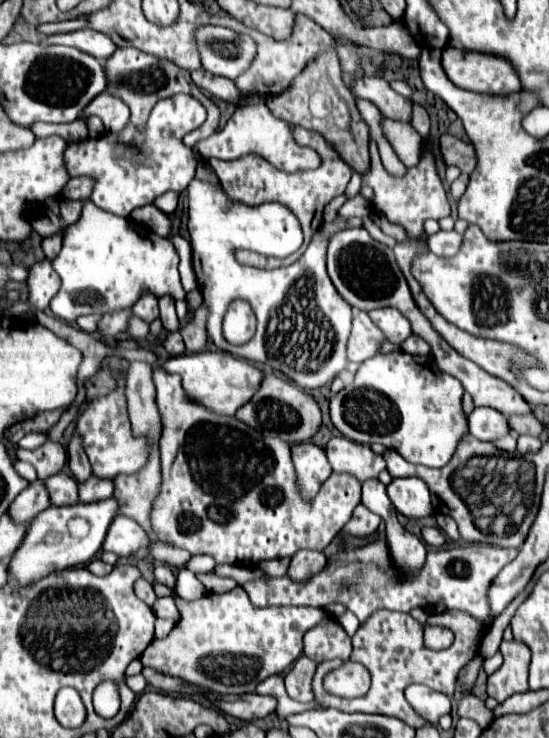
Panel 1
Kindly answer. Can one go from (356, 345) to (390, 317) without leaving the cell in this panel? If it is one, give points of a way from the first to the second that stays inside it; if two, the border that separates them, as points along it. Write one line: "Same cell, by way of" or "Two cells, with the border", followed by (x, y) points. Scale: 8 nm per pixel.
Two cells, with the border (369, 313), (371, 320), (381, 329), (381, 332), (383, 332), (383, 334), (385, 335), (386, 340)

